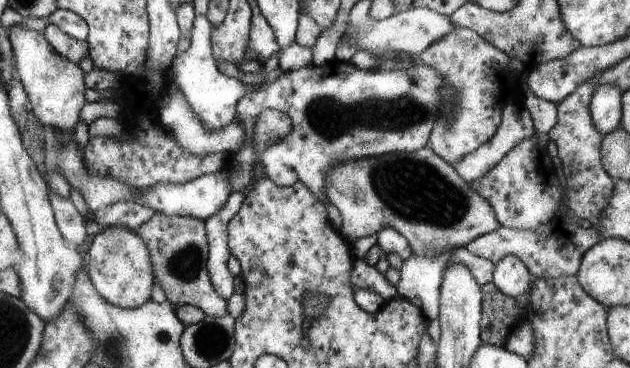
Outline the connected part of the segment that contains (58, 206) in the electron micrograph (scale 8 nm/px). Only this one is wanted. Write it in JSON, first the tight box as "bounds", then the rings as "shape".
{"bounds":[49,193,87,249],"shape":[[[49,193],[49,199],[51,199],[51,205],[53,205],[53,215],[55,215],[55,223],[57,223],[59,233],[63,235],[67,245],[77,249],[87,239],[85,221],[75,211],[75,207],[69,199],[65,201],[65,199],[61,199],[59,195],[53,195],[53,193]]]}

